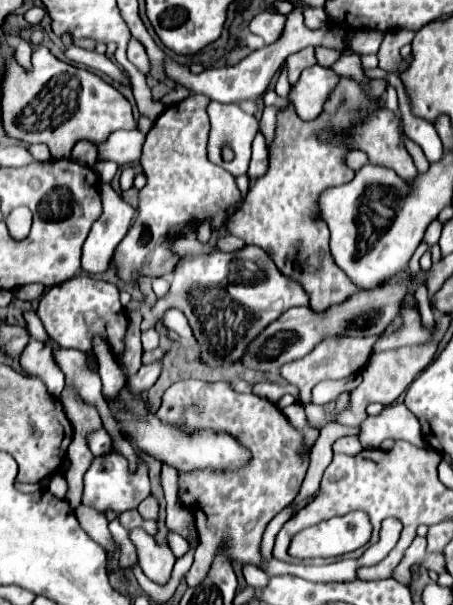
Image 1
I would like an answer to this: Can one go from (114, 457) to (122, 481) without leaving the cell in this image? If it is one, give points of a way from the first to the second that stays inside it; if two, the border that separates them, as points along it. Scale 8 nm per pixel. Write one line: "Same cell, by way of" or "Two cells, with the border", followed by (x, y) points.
Same cell, by way of (120, 469)

